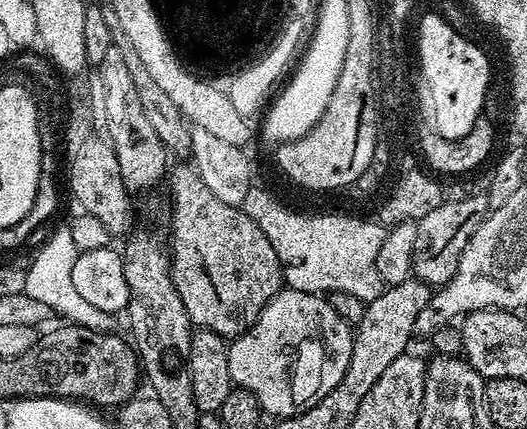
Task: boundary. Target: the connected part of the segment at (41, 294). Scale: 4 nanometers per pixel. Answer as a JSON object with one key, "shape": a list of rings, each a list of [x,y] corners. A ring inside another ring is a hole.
{"shape":[[[67,223],[60,225],[56,232],[48,236],[48,241],[36,252],[32,265],[26,268],[26,286],[24,292],[30,294],[38,302],[50,306],[50,310],[57,316],[63,318],[69,324],[80,324],[83,328],[93,328],[95,332],[107,332],[113,327],[113,317],[107,312],[98,310],[78,294],[74,286],[74,261],[78,255],[74,244],[71,228]]]}

